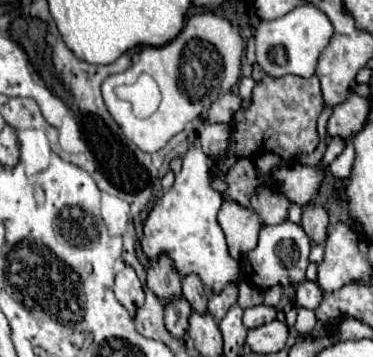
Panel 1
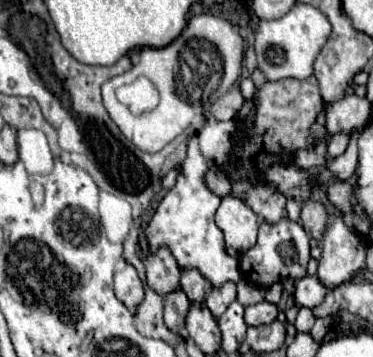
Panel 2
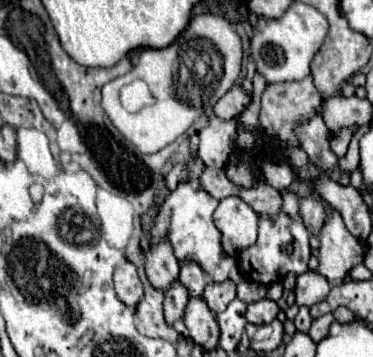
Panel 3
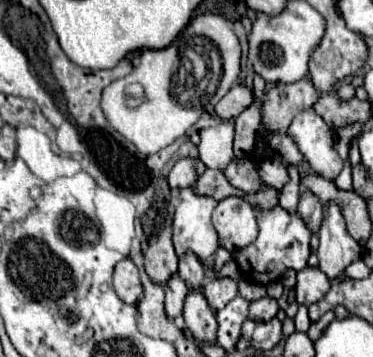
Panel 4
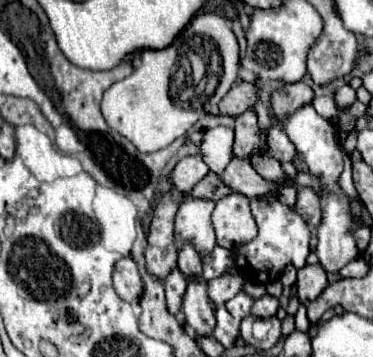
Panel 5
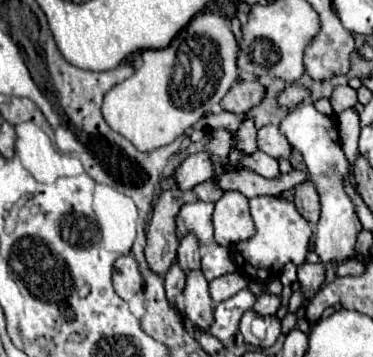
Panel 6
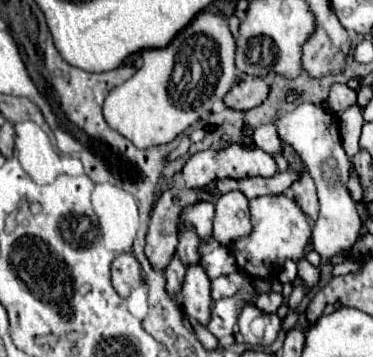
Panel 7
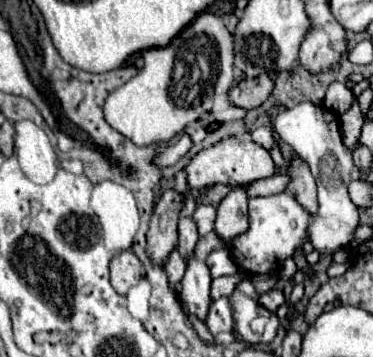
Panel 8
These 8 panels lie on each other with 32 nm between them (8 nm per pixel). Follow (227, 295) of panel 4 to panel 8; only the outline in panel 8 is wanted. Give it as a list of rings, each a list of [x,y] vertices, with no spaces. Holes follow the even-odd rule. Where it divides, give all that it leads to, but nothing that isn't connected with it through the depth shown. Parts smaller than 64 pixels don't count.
[[[220,276],[212,280],[212,298],[222,298],[230,296],[232,288],[236,288],[236,276]]]

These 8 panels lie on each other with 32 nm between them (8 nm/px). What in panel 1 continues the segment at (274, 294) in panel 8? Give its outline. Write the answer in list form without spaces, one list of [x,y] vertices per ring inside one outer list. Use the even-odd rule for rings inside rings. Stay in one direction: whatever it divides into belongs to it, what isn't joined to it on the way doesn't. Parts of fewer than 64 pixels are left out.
[[[258,304],[252,308],[244,310],[244,326],[246,328],[258,328],[262,324],[268,324],[276,318],[276,308],[266,306],[266,304]]]

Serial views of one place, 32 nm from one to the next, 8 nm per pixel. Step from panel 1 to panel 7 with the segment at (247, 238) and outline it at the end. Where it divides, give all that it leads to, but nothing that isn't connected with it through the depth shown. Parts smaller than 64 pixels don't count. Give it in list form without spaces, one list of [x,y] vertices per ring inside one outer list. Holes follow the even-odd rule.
[[[228,192],[218,200],[216,218],[214,218],[214,238],[222,246],[230,246],[232,240],[240,236],[248,236],[252,230],[250,214],[248,214],[248,198],[240,192]]]

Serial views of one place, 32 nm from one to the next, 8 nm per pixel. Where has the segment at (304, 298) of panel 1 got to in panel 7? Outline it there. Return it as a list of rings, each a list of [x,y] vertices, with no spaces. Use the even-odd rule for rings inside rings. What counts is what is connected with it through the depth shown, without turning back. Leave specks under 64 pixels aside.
[[[300,258],[298,260],[298,276],[302,278],[304,284],[314,286],[318,282],[318,278],[320,278],[320,270],[316,266],[312,266],[306,258]]]

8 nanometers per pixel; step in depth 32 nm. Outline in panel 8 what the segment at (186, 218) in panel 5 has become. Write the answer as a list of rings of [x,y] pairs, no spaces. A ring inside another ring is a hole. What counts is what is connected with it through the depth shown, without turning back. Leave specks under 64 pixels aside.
[[[198,204],[196,212],[194,212],[194,222],[198,224],[198,232],[200,236],[208,234],[214,230],[214,220],[216,220],[216,208],[206,206],[206,204]]]

